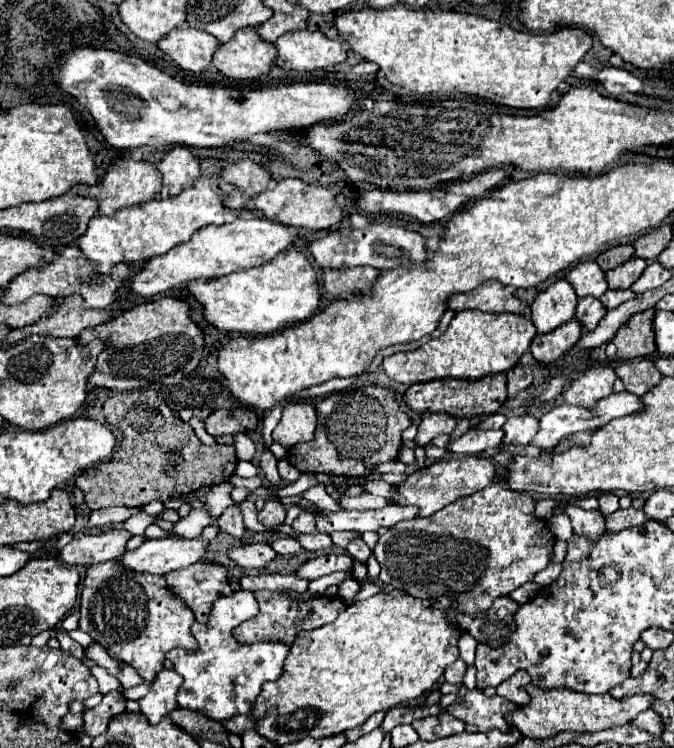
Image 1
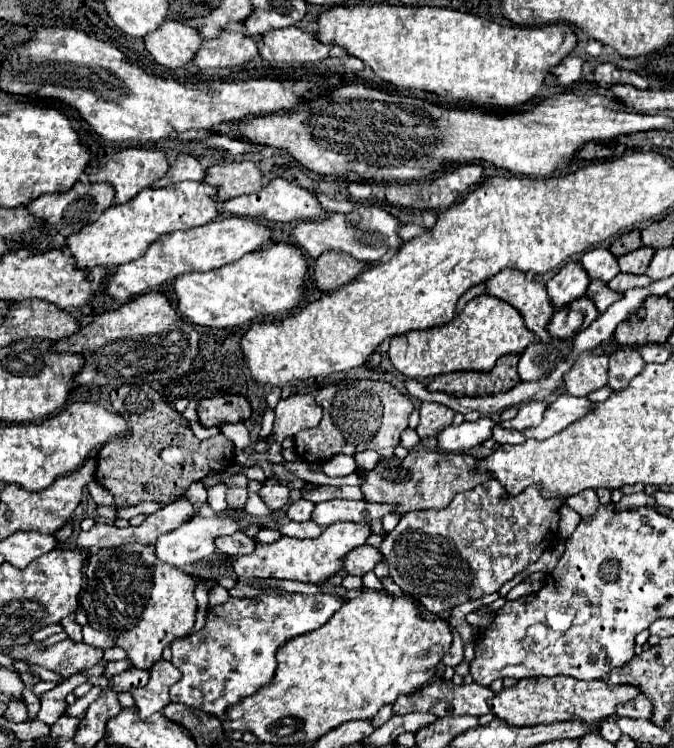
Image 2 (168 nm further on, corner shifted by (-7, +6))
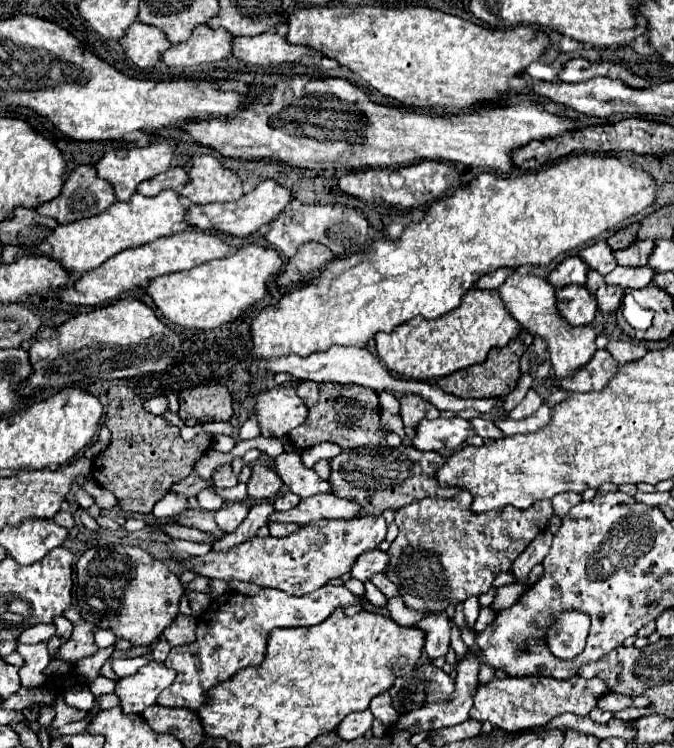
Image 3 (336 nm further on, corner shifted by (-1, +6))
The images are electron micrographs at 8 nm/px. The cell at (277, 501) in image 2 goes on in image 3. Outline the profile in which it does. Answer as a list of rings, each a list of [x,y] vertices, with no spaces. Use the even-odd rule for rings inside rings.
[[[257,464],[253,466],[251,480],[247,482],[247,492],[249,492],[249,498],[253,500],[271,500],[273,496],[279,494],[281,486],[283,482],[275,470]]]

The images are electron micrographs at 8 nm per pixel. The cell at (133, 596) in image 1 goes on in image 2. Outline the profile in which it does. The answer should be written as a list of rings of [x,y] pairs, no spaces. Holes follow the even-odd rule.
[[[127,544],[93,552],[85,576],[81,606],[87,612],[89,624],[95,630],[109,634],[139,670],[147,670],[161,660],[163,648],[173,640],[183,638],[195,624],[195,578],[161,562],[155,556],[153,546]]]

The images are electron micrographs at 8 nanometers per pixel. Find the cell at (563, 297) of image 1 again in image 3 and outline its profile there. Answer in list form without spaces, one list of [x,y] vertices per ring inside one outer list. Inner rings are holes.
[[[569,256],[549,274],[547,280],[553,288],[563,288],[563,286],[569,286],[569,284],[585,286],[587,264],[579,256]]]

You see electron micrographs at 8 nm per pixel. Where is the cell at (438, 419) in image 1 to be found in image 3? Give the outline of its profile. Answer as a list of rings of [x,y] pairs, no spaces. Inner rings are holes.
[[[403,396],[401,398],[401,420],[405,426],[411,426],[411,428],[417,428],[419,420],[423,418],[439,418],[439,410],[425,402],[421,396]]]

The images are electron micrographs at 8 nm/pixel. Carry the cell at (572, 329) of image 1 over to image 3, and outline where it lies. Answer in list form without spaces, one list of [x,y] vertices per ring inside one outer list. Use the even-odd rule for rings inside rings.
[[[565,286],[557,290],[557,310],[571,326],[587,326],[595,318],[597,302],[585,286]]]

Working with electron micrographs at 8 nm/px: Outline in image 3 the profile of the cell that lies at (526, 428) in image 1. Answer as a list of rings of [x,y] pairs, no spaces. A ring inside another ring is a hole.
[[[531,388],[531,390],[527,392],[527,396],[509,412],[509,418],[511,418],[511,420],[523,420],[523,418],[531,416],[541,404],[543,404],[541,396]]]

